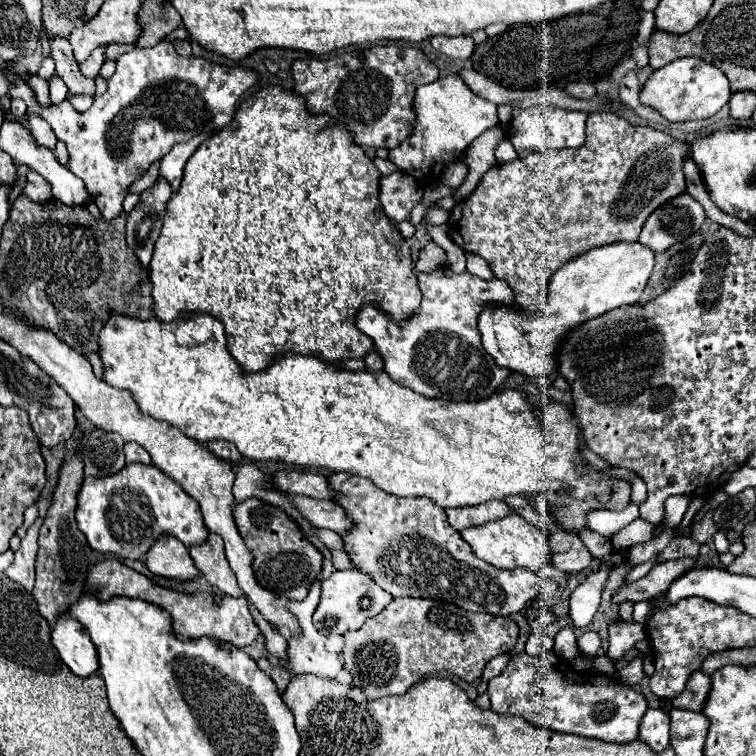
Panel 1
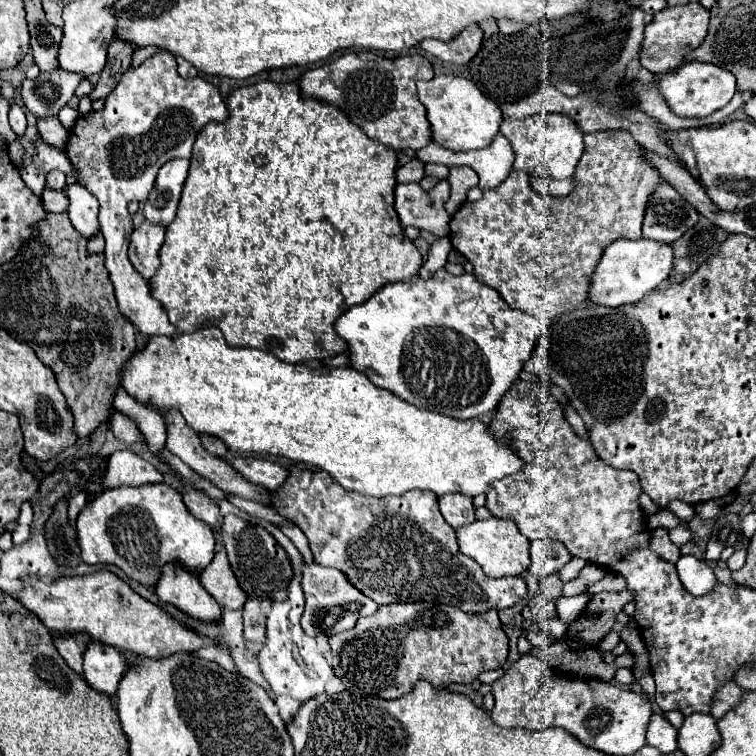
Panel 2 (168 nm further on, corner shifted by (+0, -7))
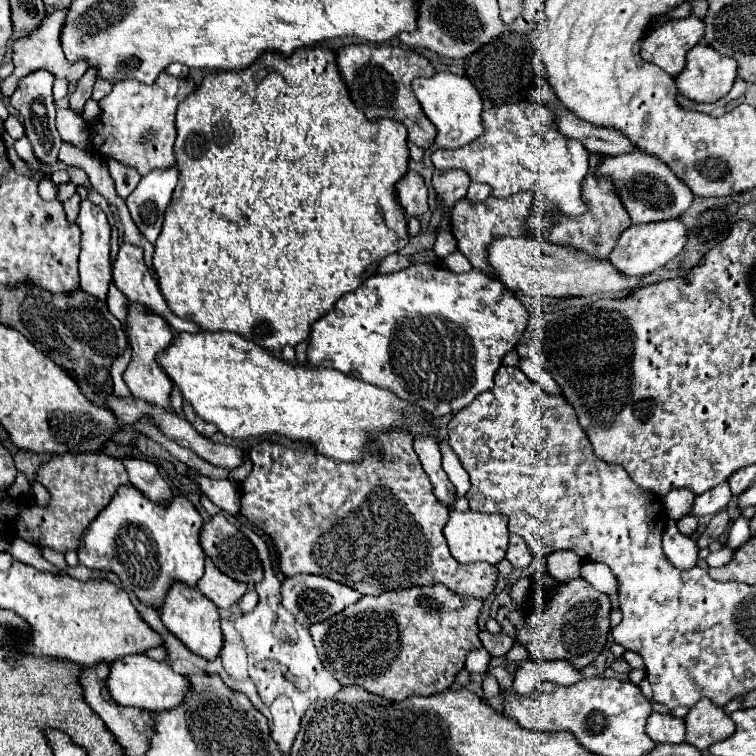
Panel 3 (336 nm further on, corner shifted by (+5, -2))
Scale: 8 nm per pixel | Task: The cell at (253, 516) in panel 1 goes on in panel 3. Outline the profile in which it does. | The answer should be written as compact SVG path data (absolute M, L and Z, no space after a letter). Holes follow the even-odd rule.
M217 514L209 522L203 524L201 532L199 532L199 542L201 542L201 548L205 550L207 558L211 558L215 562L215 566L221 572L225 572L227 576L231 576L233 580L253 586L255 582L259 582L263 578L263 568L257 560L257 552L255 552L253 544L231 522L227 522L225 516Z

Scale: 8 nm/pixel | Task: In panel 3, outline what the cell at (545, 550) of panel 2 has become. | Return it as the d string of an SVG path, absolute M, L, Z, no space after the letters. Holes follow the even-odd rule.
M511 534L509 536L509 546L507 546L507 556L505 556L513 566L529 566L533 556L531 556L531 550L527 548L527 544L521 540L521 536L517 534Z

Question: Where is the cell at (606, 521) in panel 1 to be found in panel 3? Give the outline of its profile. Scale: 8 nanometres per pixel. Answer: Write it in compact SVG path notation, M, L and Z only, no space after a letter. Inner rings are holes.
M723 482L711 490L707 490L705 494L699 494L695 500L695 506L691 510L691 516L707 516L707 514L715 514L719 512L719 508L727 506L731 498L731 490L729 484Z

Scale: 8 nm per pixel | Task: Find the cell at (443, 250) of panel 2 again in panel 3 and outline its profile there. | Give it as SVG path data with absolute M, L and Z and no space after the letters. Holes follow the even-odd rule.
M391 254L387 258L383 258L379 262L379 268L377 268L377 274L389 274L389 272L399 272L403 268L407 268L411 264L411 258L409 256L401 256L401 254Z

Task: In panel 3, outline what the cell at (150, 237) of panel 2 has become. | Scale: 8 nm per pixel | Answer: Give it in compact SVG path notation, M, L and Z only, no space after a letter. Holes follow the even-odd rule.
M125 242L119 246L119 252L113 264L113 282L127 296L129 302L141 302L145 306L151 306L159 316L169 320L175 330L179 332L201 332L203 330L195 322L189 322L189 320L183 320L171 314L157 282L153 280L153 276L149 274L145 266L141 248L125 244Z

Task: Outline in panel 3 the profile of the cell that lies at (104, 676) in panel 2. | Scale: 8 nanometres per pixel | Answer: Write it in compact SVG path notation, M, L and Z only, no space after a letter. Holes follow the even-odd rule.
M135 654L135 656L125 656L115 660L111 664L111 674L107 678L107 688L119 704L151 710L151 712L163 712L183 704L183 698L189 692L189 686L191 686L189 678L173 672L169 662L163 662L163 660L157 662L153 658L147 658L145 654Z

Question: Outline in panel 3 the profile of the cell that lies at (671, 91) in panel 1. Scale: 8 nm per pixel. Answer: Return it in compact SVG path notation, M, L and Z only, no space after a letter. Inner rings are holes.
M695 44L683 72L675 78L679 92L695 102L717 102L729 94L737 78L737 64L709 44Z

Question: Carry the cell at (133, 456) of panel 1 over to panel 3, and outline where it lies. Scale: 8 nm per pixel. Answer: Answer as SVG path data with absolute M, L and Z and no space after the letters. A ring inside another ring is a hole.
M125 458L123 460L131 484L143 492L143 496L147 496L151 502L159 504L159 506L167 506L173 500L173 492L171 486L159 476L157 466L147 462L147 460L133 460L133 458Z

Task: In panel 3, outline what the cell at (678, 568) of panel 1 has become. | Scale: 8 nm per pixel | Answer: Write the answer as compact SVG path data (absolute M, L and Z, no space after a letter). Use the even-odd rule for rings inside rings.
M575 578L559 584L555 590L547 590L533 582L535 610L525 614L525 624L515 626L515 640L527 648L529 658L535 662L567 660L575 670L583 670L603 650L609 634L609 596L597 592L587 580Z

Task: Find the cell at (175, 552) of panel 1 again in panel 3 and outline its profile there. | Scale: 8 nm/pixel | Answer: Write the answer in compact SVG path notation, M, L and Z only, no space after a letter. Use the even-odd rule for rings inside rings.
M175 582L167 592L167 598L165 598L163 606L159 608L159 614L161 614L165 628L173 636L177 636L183 642L183 646L187 646L193 654L197 654L205 660L217 658L217 654L223 648L223 632L219 626L219 612L215 608L215 604L211 600L207 600L197 588Z

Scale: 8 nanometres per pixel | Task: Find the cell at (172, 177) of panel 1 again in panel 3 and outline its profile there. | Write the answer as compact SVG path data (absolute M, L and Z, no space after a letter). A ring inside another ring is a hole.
M175 166L167 170L153 170L141 178L139 186L125 200L135 226L151 244L155 244L161 232L163 214L167 204L171 202L175 186L177 186Z

